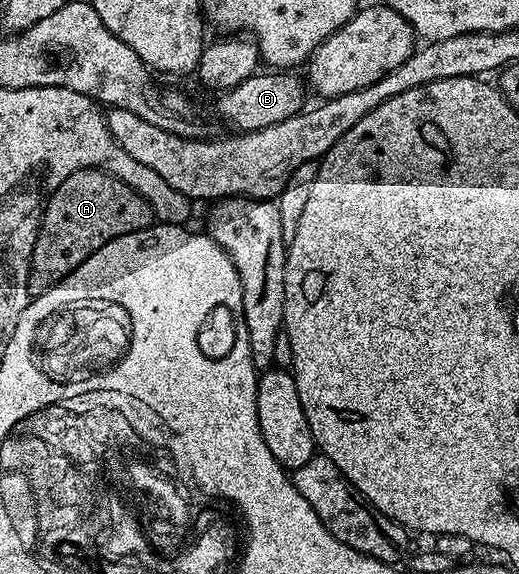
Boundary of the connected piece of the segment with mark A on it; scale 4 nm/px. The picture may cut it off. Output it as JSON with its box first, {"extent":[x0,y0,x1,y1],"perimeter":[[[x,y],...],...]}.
{"extent":[27,170,153,296],"perimeter":[[[78,170],[52,190],[55,191],[52,192],[51,199],[48,202],[46,199],[42,207],[43,220],[39,224],[39,235],[31,257],[31,271],[27,277],[27,292],[31,296],[43,294],[53,288],[62,278],[72,274],[82,262],[89,260],[89,256],[93,256],[97,248],[114,242],[117,236],[145,230],[153,222],[149,203],[136,190],[129,188],[129,184],[117,180],[104,170]]]}

